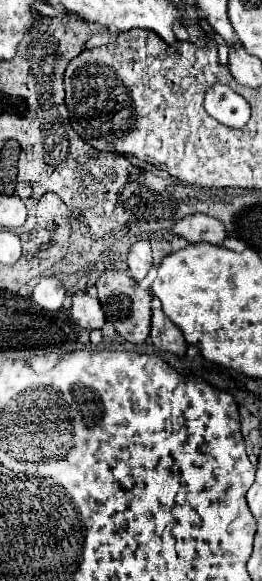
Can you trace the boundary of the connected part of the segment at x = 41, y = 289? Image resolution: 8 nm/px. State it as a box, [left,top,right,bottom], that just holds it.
[32,277,66,311]

